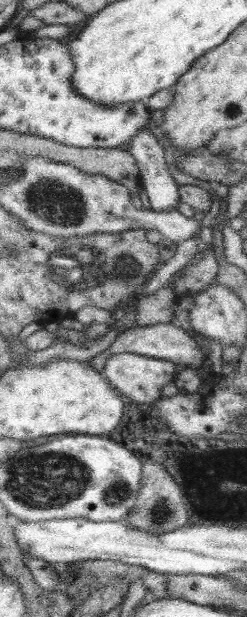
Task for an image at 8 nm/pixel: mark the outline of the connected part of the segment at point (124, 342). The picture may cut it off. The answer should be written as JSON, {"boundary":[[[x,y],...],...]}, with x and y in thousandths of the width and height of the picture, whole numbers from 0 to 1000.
{"boundary":[[[632,524],[628,527],[583,527],[579,530],[526,530],[466,546],[466,553],[421,569],[397,572],[385,582],[356,585],[364,595],[393,595],[437,575],[453,572],[547,572],[599,580],[668,583],[704,590],[737,590],[773,598],[830,598],[838,590],[834,571],[798,562],[798,556],[737,532],[688,524]]]}

